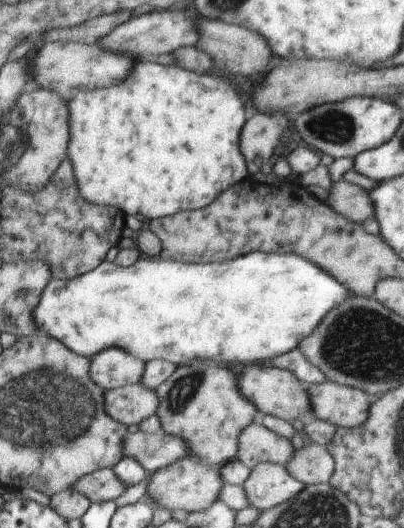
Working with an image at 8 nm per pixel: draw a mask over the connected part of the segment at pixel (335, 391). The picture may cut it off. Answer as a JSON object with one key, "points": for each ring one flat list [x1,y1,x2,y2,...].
{"points":[[323,381,306,386,312,418,331,422,337,428,355,428,367,420,374,396,359,388]]}

